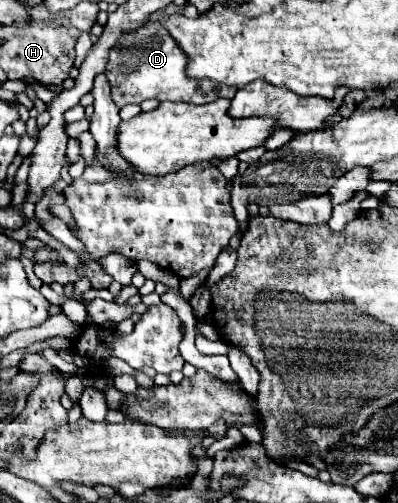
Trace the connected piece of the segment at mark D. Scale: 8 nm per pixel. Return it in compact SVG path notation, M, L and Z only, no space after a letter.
M148 21L140 29L126 33L116 47L112 47L112 57L106 67L106 77L112 85L112 99L118 107L140 105L144 99L158 101L190 101L194 103L194 83L184 79L184 53L160 23Z

